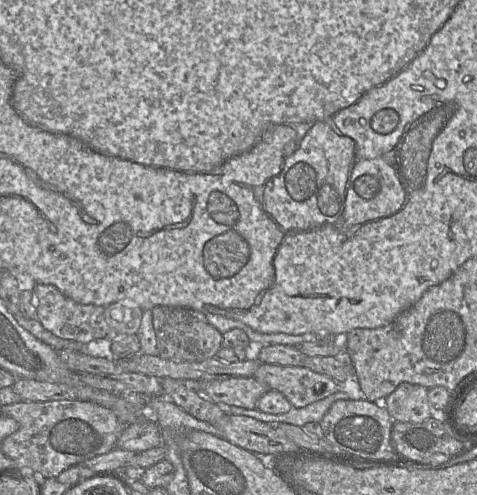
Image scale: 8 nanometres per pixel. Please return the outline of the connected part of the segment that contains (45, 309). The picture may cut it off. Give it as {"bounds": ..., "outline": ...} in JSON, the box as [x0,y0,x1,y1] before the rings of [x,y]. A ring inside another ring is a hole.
{"bounds":[33,283,108,343],"outline":[[[36,283],[33,295],[37,298],[37,320],[55,336],[79,343],[108,338],[108,324],[105,319],[105,307],[94,304],[80,304],[65,296],[58,288],[50,284]]]}

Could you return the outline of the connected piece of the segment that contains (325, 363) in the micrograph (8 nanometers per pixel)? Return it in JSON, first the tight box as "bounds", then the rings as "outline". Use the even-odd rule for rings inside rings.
{"bounds":[303,350,354,385],"outline":[[[346,350],[335,357],[306,356],[303,366],[314,372],[329,376],[338,385],[348,380],[354,374],[353,363]]]}

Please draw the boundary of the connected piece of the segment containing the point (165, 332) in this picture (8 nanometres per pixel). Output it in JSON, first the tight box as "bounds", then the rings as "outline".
{"bounds":[152,305,223,361],"outline":[[[158,305],[152,309],[153,327],[159,356],[174,361],[203,361],[216,357],[223,347],[223,335],[213,327],[206,315],[185,307]]]}

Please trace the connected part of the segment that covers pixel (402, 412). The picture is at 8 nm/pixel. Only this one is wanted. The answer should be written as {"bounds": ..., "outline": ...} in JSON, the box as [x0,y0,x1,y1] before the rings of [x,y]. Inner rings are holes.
{"bounds":[381,382,432,423],"outline":[[[403,382],[381,403],[394,422],[422,423],[432,415],[428,390],[418,384]]]}

